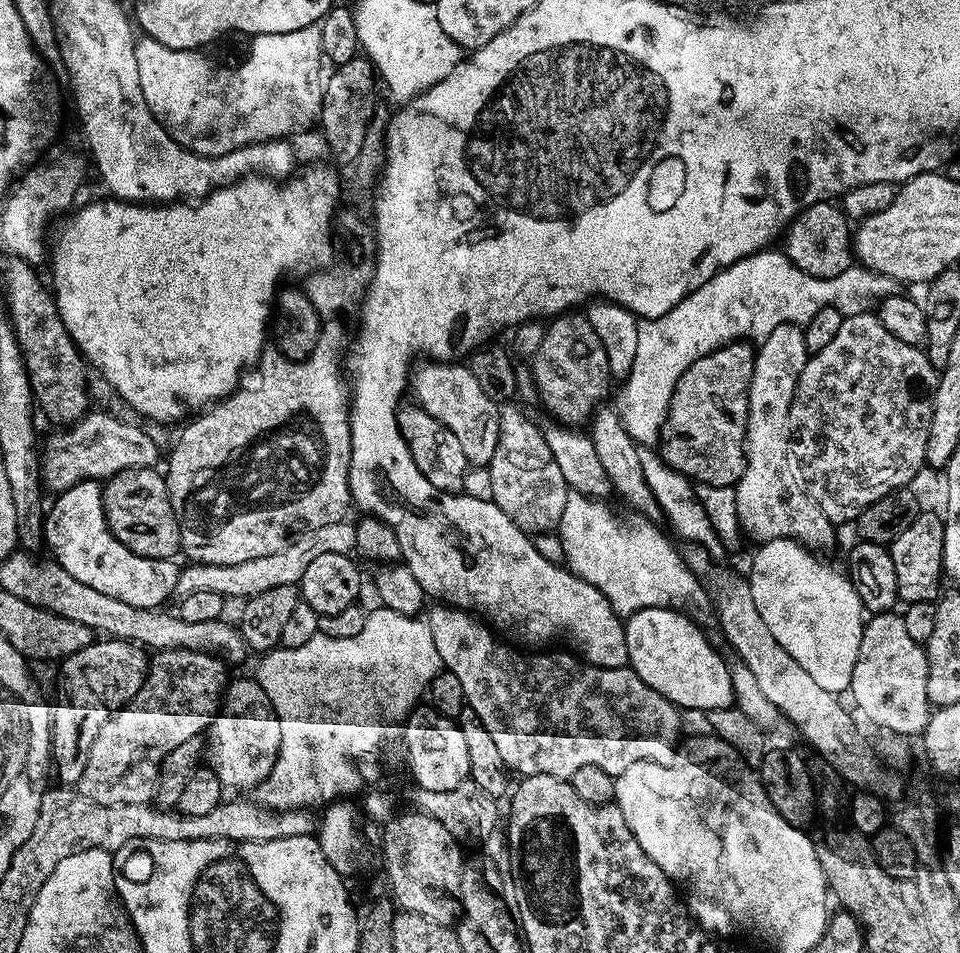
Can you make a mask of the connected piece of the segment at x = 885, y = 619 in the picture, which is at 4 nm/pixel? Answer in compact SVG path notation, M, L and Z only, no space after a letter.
M896 610L875 613L864 626L850 689L850 697L860 707L861 714L877 724L877 729L919 737L934 711L926 694L927 677L928 653L910 638L903 615Z

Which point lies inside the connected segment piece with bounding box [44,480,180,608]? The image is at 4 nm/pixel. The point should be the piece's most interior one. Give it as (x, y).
(75, 529)

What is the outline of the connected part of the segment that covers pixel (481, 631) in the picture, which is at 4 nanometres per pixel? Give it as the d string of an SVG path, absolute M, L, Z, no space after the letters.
M443 602L433 604L436 605L427 609L426 619L441 665L462 682L467 707L480 724L486 726L502 753L502 762L506 762L513 773L520 772L521 777L550 774L569 781L582 766L598 766L599 770L617 777L622 770L634 766L634 762L668 764L673 759L676 739L682 736L681 713L676 705L662 698L658 690L650 690L631 668L599 668L564 650L556 650L560 652L553 656L527 656L524 653L527 651L517 650L505 642L471 611Z

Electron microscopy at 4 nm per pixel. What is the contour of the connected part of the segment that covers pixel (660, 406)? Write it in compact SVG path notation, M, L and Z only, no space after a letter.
M765 250L747 256L744 260L734 262L728 268L723 268L710 282L706 282L698 290L694 290L674 310L662 314L653 320L640 320L638 326L638 354L634 354L634 366L630 370L627 380L623 381L620 392L618 411L630 438L637 445L652 446L660 439L660 432L664 428L664 419L668 417L670 398L674 394L674 386L678 378L682 378L685 370L698 358L709 356L716 348L725 344L747 338L752 342L759 342L778 330L783 324L799 324L810 322L814 314L823 308L837 308L844 316L859 316L869 311L868 303L875 296L888 292L894 288L893 281L886 276L879 276L876 272L869 272L860 266L848 268L834 278L814 278L798 266L788 261L783 251Z

